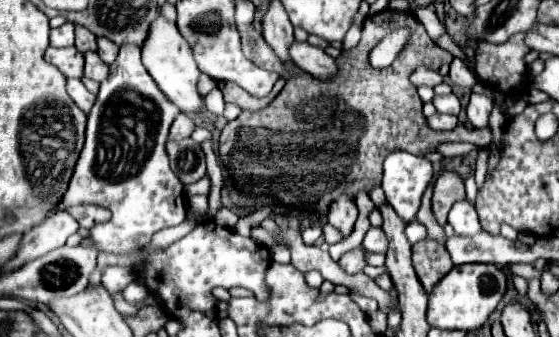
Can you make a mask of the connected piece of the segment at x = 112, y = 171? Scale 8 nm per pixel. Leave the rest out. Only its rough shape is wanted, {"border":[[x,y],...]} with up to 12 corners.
{"border":[[121,44],[53,214],[111,210],[84,246],[135,252],[185,220],[179,108]]}

